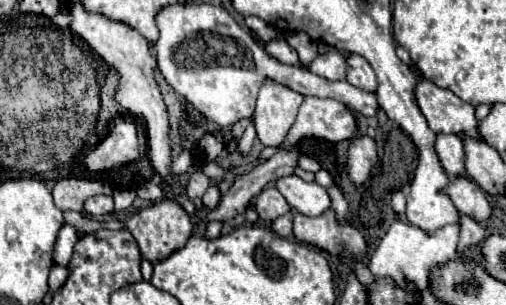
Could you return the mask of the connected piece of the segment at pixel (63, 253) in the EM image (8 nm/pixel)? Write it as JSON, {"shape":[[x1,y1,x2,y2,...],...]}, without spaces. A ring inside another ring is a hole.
{"shape":[[66,223,60,229,60,235,58,235,58,241,56,241,56,247,54,247,54,263,56,265,68,265,76,241,78,241,78,229,74,225]]}

